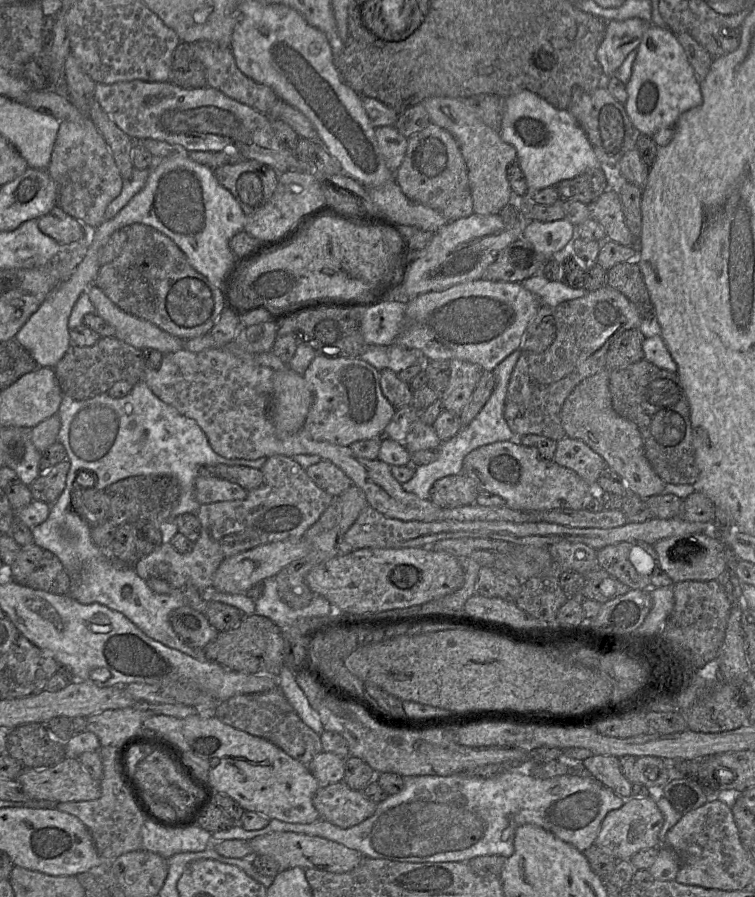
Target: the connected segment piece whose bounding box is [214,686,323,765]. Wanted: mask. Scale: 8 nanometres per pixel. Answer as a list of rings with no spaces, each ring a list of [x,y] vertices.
[[[278,686],[265,692],[233,696],[217,706],[214,716],[226,725],[268,740],[305,765],[323,751],[320,736],[303,723]]]

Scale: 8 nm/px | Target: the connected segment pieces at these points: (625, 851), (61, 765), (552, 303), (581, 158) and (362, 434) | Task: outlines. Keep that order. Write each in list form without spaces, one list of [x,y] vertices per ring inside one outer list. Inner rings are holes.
[[[654,795],[645,798],[630,797],[618,809],[609,811],[602,821],[595,844],[617,861],[630,860],[638,851],[658,847],[659,832],[663,826],[663,814],[657,806]]]
[[[65,758],[50,767],[24,767],[16,780],[22,785],[31,801],[53,803],[96,800],[101,796],[100,782],[94,780],[77,758]]]
[[[542,273],[523,280],[521,284],[533,293],[542,305],[552,309],[560,303],[583,297],[589,292],[585,288],[572,288],[562,281],[548,280]]]
[[[523,90],[504,100],[504,113],[498,134],[517,151],[529,194],[546,187],[555,187],[560,181],[601,166],[595,152],[577,122],[567,109],[558,109],[537,94]]]
[[[316,355],[303,377],[311,386],[313,393],[313,403],[303,428],[314,440],[350,446],[356,441],[384,437],[384,430],[396,412],[396,408],[383,395],[379,371],[373,365],[359,357],[330,358]]]

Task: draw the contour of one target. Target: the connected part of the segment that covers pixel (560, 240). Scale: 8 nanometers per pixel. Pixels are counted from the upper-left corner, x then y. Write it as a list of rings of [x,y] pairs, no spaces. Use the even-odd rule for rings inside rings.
[[[566,218],[550,222],[533,220],[522,234],[522,238],[546,257],[546,262],[566,250],[567,243],[576,237],[579,237],[576,235],[576,226]]]

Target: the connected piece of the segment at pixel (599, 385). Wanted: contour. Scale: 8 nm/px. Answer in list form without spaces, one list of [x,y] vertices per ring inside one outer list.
[[[607,369],[584,379],[576,386],[564,402],[561,420],[566,437],[583,441],[599,454],[607,467],[622,477],[629,493],[642,499],[663,493],[666,482],[654,472],[646,458],[637,426],[613,408]]]

